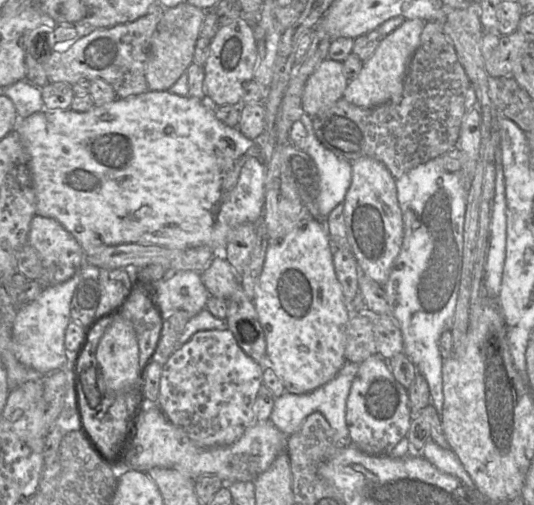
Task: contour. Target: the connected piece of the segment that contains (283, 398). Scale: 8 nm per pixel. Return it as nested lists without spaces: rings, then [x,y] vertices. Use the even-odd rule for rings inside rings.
[[[346,361],[333,379],[311,392],[293,394],[285,391],[282,395],[275,398],[270,421],[286,436],[290,436],[301,427],[308,415],[317,411],[326,418],[330,426],[336,431],[340,440],[349,440],[349,431],[346,424],[346,403],[352,382],[358,370],[358,363]]]

